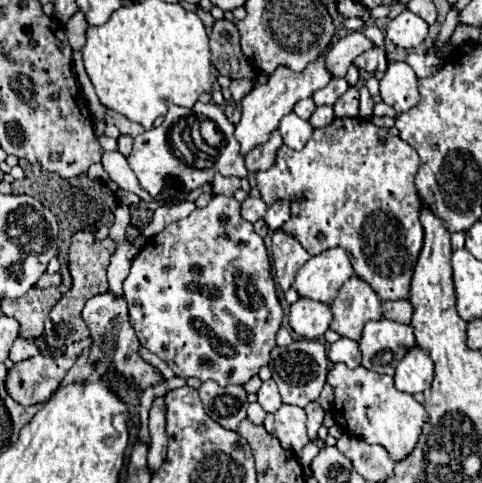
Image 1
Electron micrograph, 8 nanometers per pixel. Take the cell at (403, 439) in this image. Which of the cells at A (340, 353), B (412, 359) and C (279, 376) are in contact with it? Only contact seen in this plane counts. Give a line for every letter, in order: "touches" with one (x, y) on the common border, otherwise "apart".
A: touches (346, 365)
B: touches (400, 389)
C: touches (327, 373)

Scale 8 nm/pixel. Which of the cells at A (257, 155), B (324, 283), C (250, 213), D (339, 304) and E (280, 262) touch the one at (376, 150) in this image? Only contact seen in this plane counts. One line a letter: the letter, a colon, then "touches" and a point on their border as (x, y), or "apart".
A: touches (272, 162)
B: touches (344, 251)
C: touches (263, 201)
D: touches (368, 285)
E: touches (296, 241)

